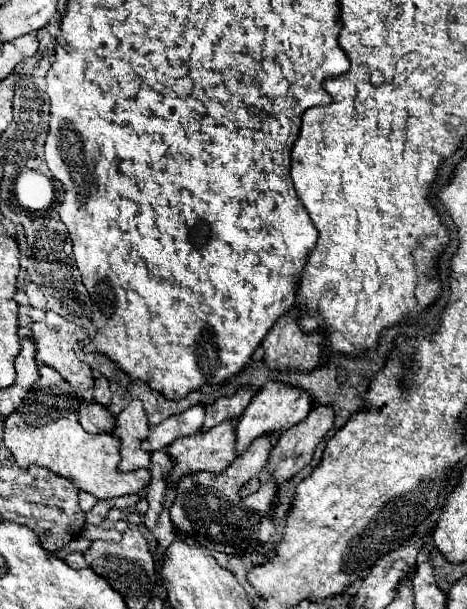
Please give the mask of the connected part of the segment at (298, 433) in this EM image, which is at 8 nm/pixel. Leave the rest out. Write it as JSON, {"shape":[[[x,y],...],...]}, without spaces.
{"shape":[[[315,404],[315,408],[311,408],[309,416],[307,416],[305,420],[301,420],[301,424],[295,424],[293,428],[289,428],[289,432],[281,432],[279,442],[275,444],[275,448],[273,448],[273,452],[271,452],[269,464],[267,464],[267,468],[261,472],[261,478],[267,480],[269,476],[273,476],[277,482],[283,482],[283,480],[295,476],[299,470],[303,470],[303,468],[311,462],[317,444],[319,444],[319,442],[325,438],[325,434],[331,430],[333,418],[335,418],[335,410],[333,410],[331,406]]]}

